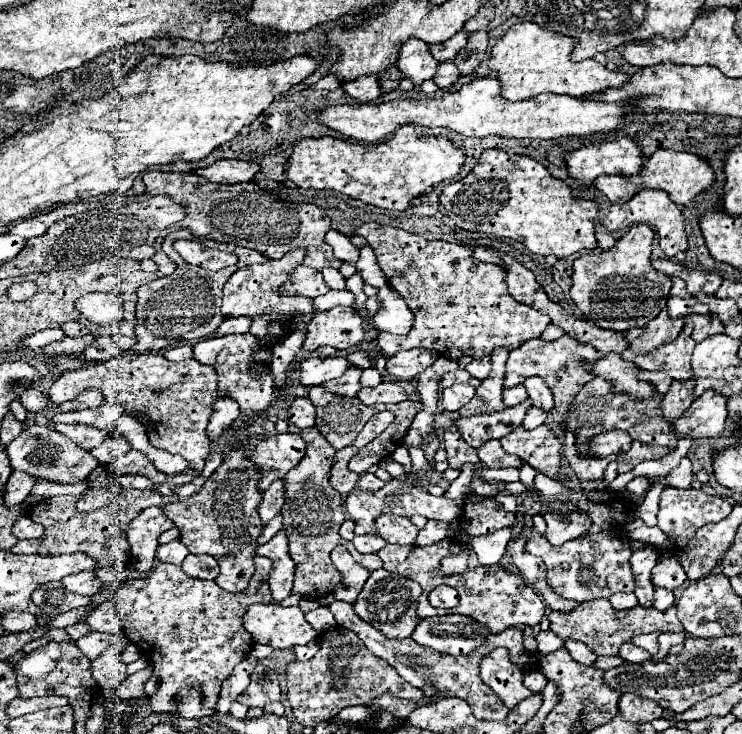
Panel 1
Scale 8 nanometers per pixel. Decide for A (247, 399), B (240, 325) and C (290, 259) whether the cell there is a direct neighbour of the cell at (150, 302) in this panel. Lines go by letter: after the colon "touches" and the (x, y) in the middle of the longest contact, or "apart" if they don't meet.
A: touches (204, 339)
B: touches (218, 326)
C: touches (222, 292)

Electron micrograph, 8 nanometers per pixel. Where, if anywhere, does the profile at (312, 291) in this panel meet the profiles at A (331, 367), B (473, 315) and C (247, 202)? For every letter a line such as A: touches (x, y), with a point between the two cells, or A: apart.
A: apart
B: apart
C: touches (311, 267)

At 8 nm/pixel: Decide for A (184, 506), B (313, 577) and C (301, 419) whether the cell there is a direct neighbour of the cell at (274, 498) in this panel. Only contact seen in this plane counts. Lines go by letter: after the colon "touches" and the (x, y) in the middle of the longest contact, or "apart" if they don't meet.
A: touches (257, 511)
B: touches (282, 496)
C: apart

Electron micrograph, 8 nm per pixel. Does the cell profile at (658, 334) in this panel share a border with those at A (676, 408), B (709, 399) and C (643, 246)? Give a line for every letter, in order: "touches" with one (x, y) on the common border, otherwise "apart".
A: apart
B: apart
C: touches (647, 323)

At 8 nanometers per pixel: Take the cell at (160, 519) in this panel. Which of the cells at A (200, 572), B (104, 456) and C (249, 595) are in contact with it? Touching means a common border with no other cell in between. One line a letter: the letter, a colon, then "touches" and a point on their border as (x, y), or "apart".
A: apart
B: apart
C: touches (146, 572)

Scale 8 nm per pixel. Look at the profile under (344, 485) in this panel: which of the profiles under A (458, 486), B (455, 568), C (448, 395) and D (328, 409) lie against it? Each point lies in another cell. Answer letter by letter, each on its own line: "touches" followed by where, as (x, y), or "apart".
A: apart
B: apart
C: apart
D: touches (350, 444)

